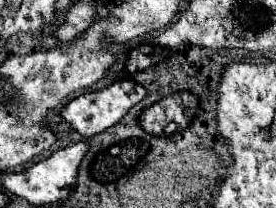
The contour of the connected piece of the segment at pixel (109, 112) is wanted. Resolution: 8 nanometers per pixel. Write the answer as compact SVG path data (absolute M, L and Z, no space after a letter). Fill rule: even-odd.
M120 79L120 81L112 83L110 87L104 87L100 91L90 91L90 93L84 93L84 95L72 99L60 111L60 117L70 125L70 129L78 131L82 137L92 137L96 133L106 131L114 123L118 123L128 113L128 109L132 105L136 105L136 103L140 103L144 99L144 95L146 95L146 89L142 85L138 85L132 79Z

